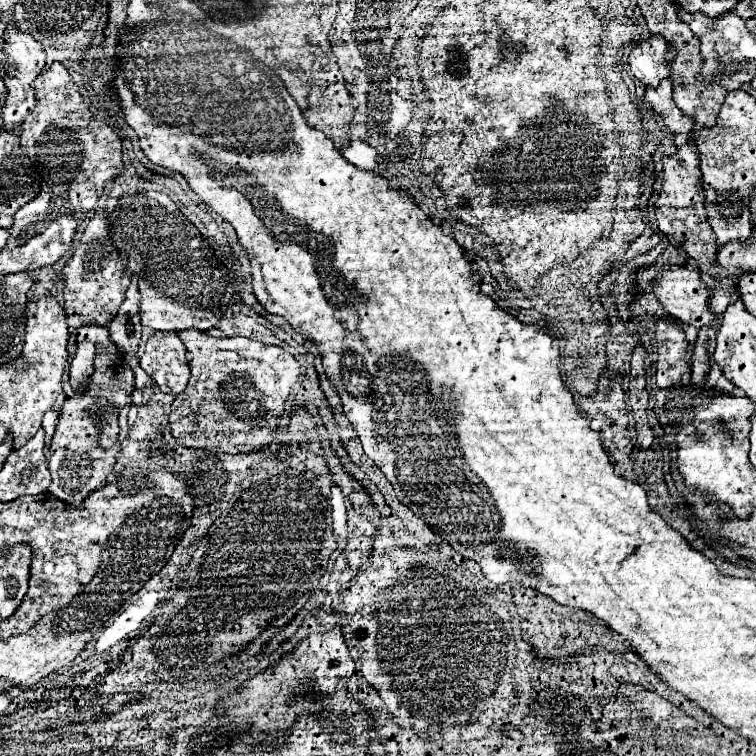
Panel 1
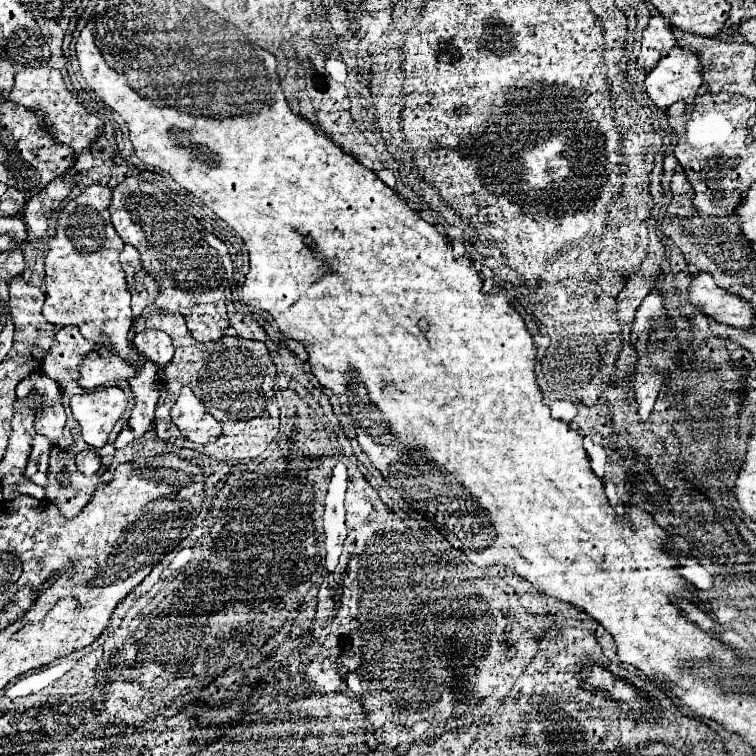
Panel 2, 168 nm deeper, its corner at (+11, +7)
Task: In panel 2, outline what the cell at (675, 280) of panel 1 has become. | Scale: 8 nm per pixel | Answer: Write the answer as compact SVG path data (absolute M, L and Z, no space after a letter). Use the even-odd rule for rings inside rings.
M697 273L691 277L689 297L691 303L707 317L743 331L753 329L753 305L737 295L727 293L725 289L719 289L713 283L713 277L709 277L707 273Z

